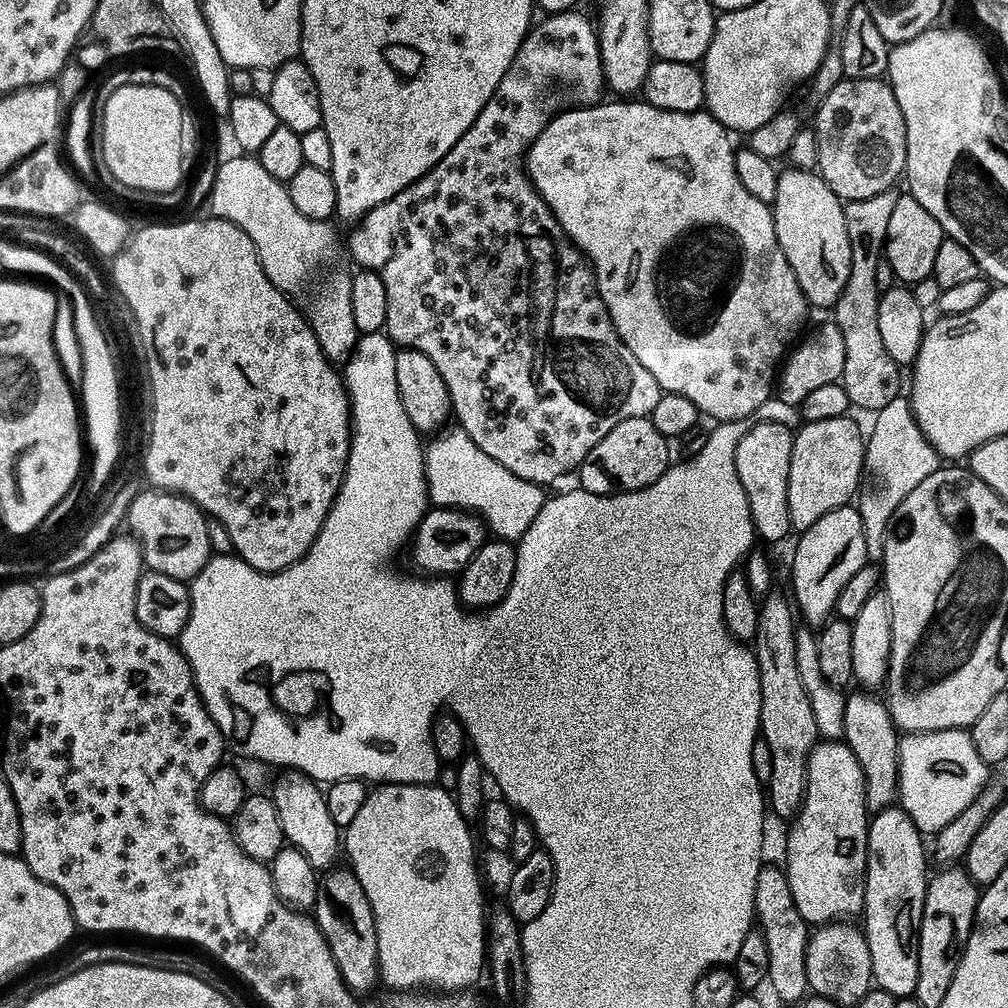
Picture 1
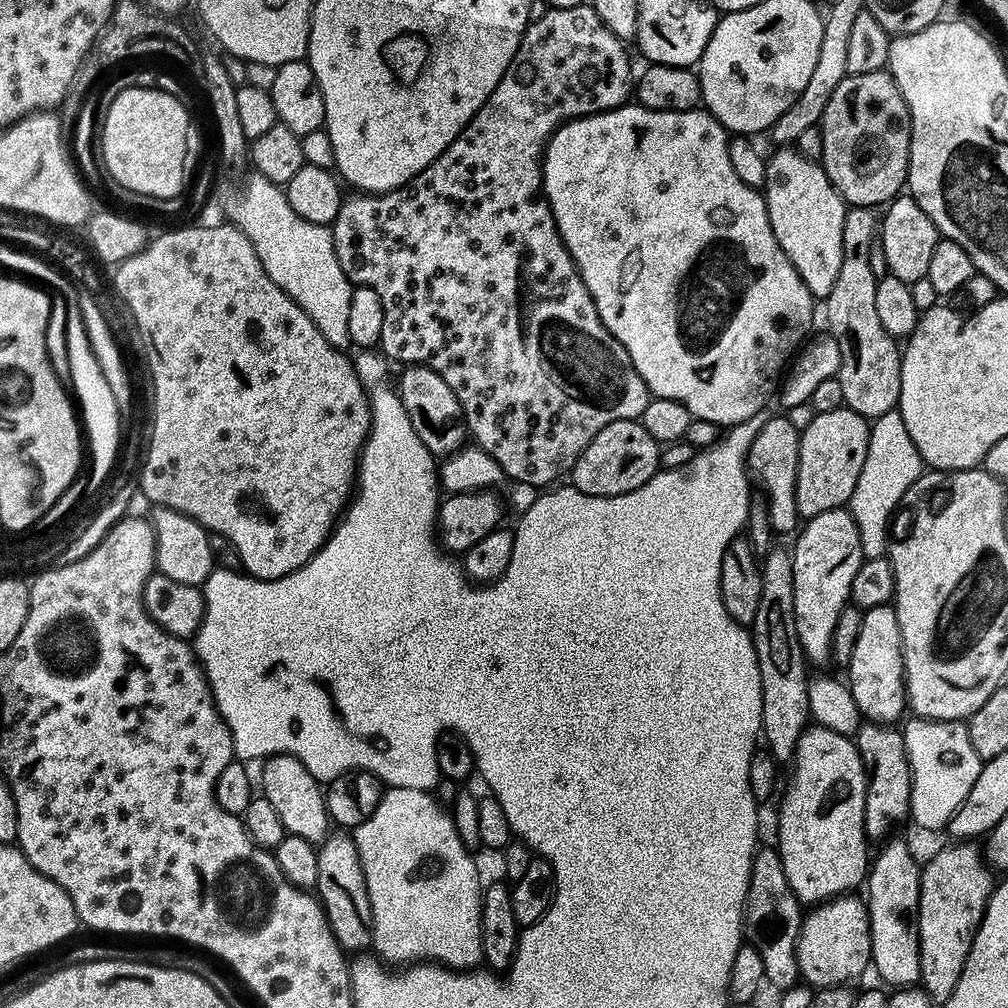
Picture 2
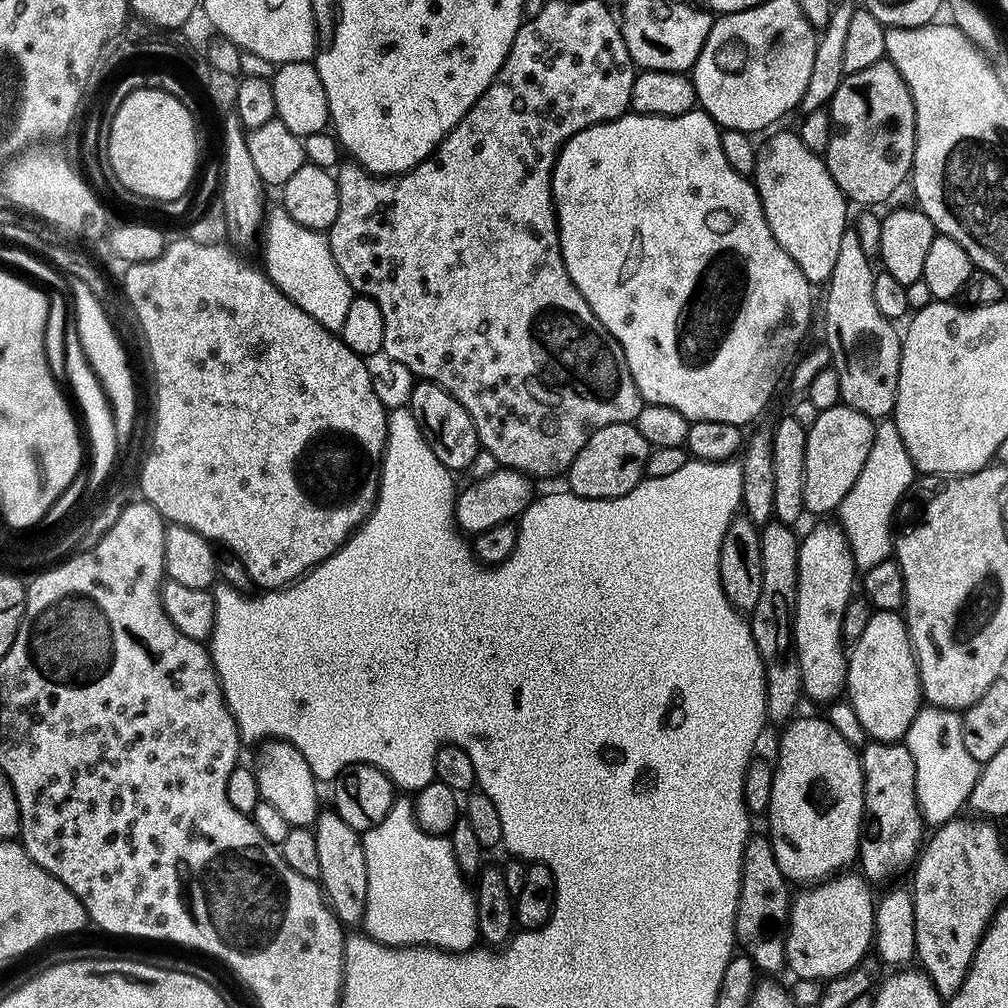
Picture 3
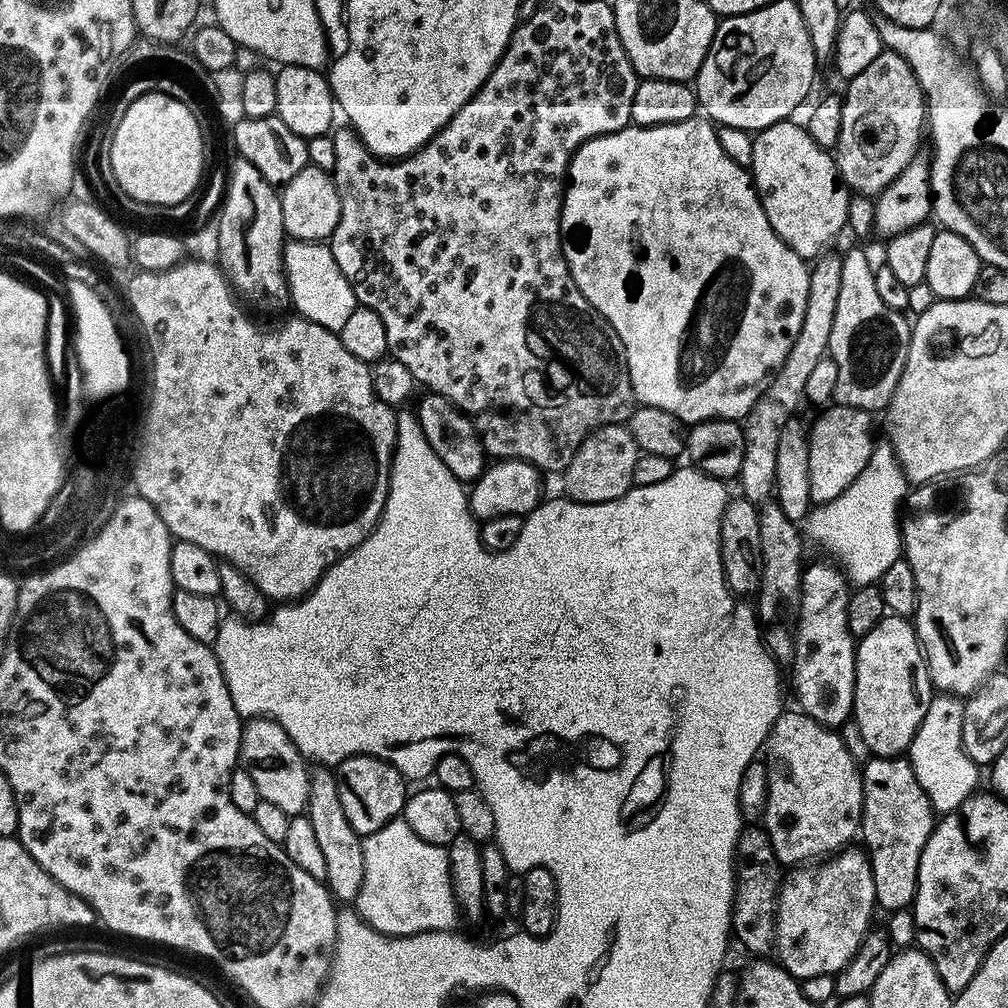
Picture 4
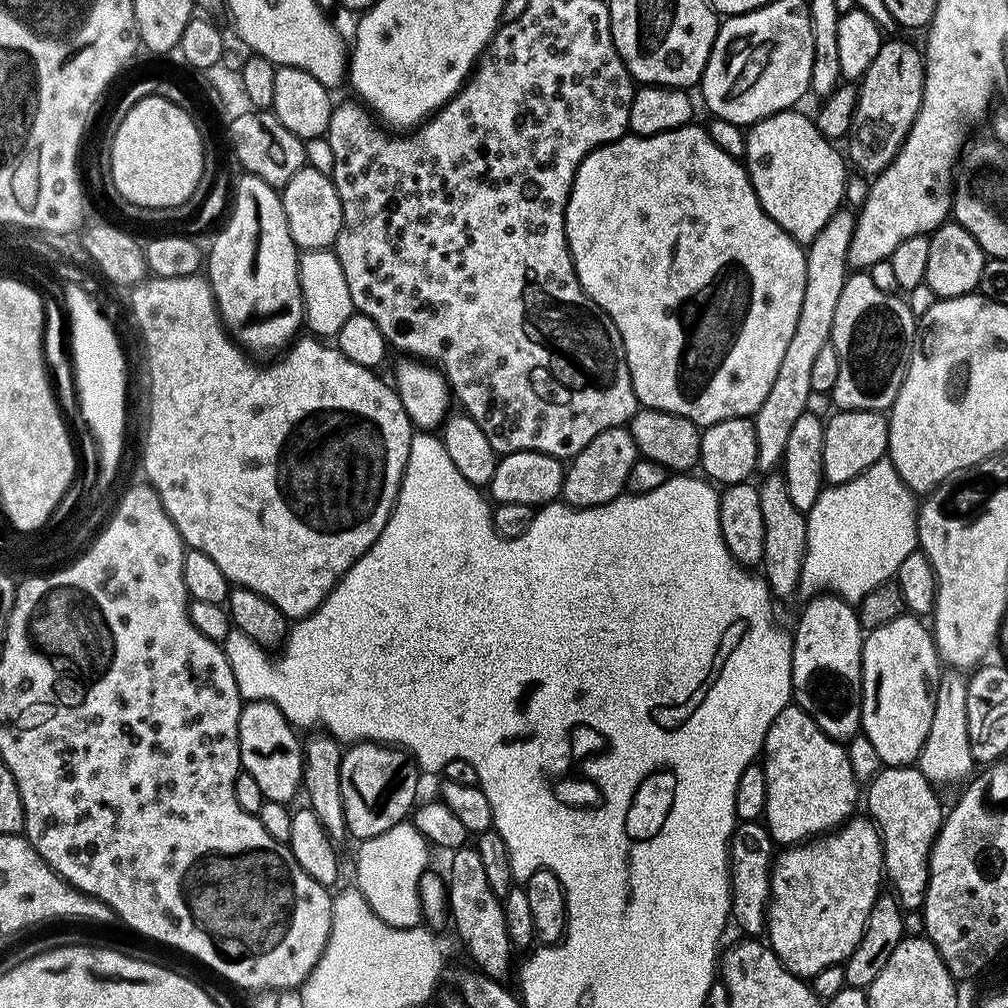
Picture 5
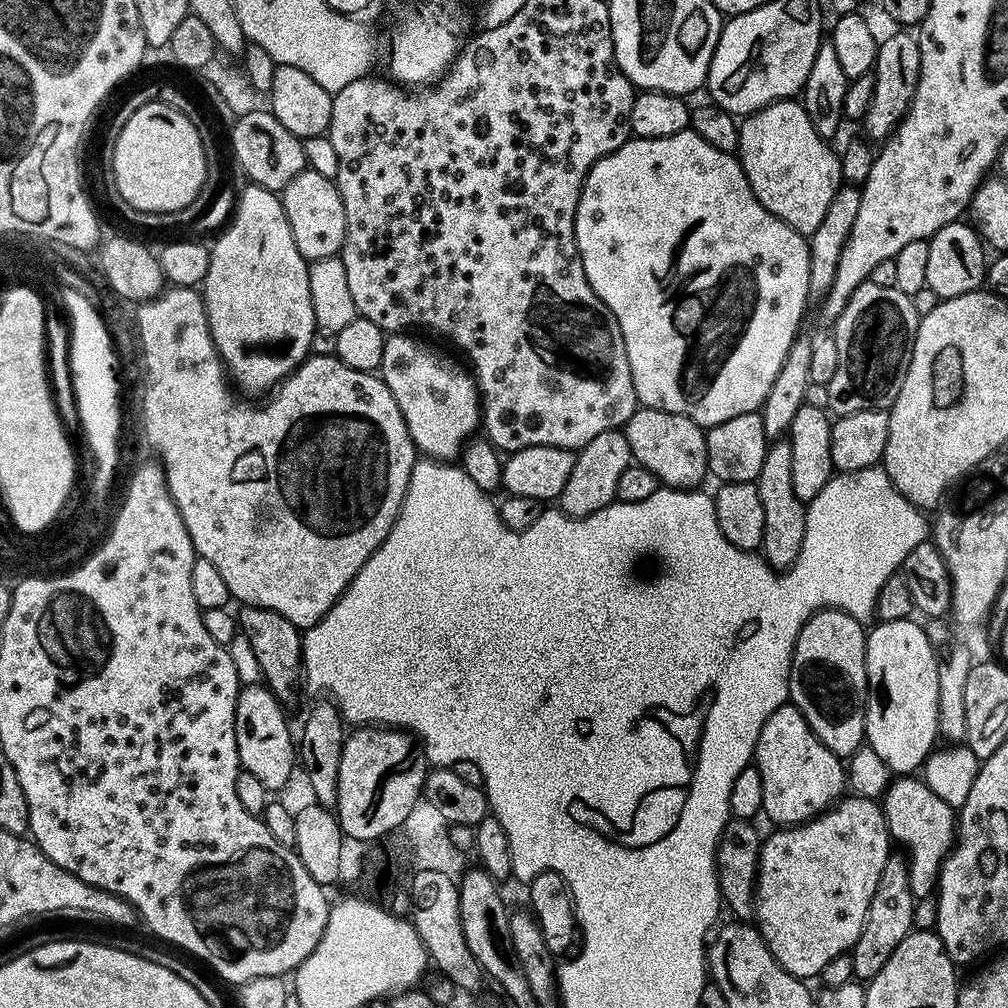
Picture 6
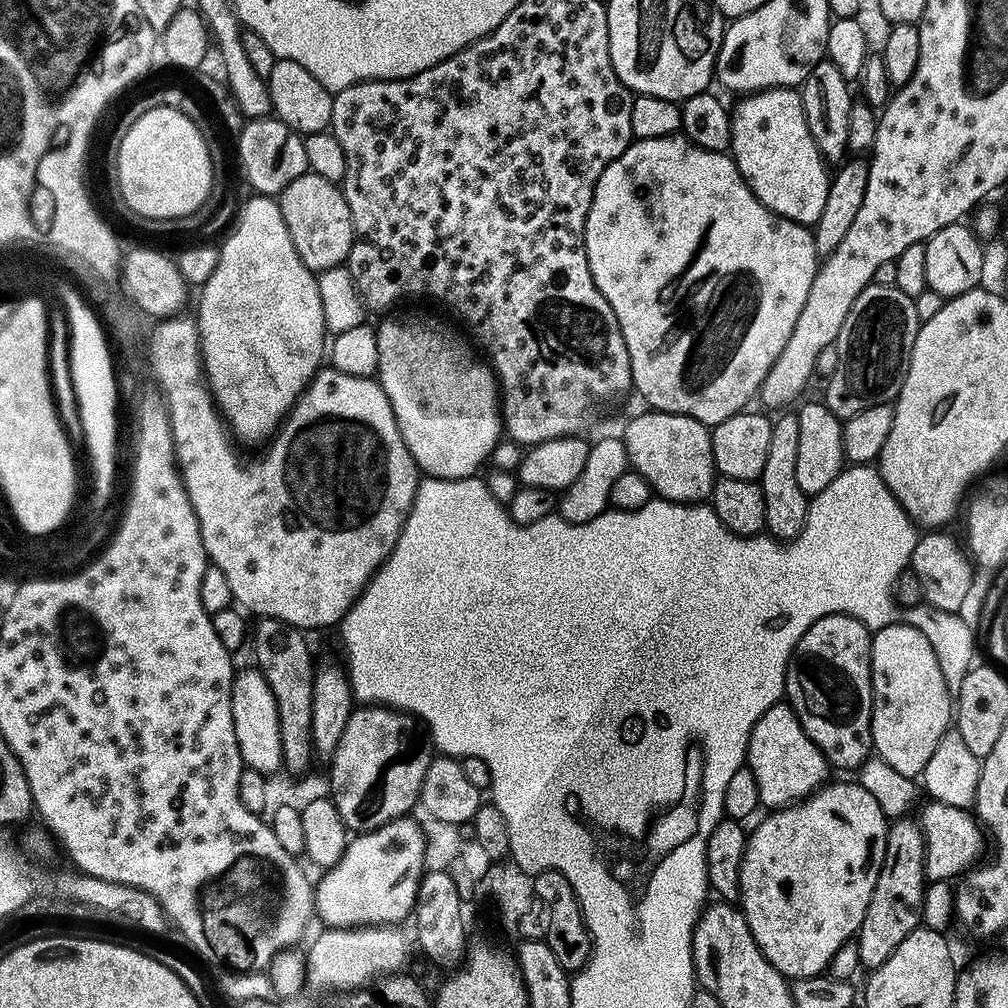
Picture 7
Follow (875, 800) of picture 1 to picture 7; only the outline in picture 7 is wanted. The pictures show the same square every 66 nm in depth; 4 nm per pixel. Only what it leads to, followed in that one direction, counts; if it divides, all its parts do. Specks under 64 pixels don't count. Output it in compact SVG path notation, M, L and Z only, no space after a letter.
M929 799L924 809L919 809L918 823L924 832L924 875L929 881L955 881L981 859L986 844L986 832L968 808L943 804Z

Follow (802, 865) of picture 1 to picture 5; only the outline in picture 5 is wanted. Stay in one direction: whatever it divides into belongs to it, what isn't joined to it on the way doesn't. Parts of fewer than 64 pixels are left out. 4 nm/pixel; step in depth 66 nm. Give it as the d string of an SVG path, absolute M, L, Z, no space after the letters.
M789 706L770 722L770 730L766 730L766 738L762 749L762 763L766 774L766 806L763 819L772 833L777 845L791 846L803 844L815 837L831 833L839 829L853 815L856 799L861 799L861 785L854 778L854 770L850 770L848 749L841 741L827 736L798 706Z

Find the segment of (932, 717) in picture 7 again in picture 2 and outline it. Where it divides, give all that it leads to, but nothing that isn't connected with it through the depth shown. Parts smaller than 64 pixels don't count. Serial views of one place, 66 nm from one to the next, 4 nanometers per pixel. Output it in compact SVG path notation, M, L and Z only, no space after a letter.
M891 603L874 606L863 613L861 630L854 642L852 660L846 667L846 673L846 683L865 721L892 726L906 712L902 634L898 630L896 610Z

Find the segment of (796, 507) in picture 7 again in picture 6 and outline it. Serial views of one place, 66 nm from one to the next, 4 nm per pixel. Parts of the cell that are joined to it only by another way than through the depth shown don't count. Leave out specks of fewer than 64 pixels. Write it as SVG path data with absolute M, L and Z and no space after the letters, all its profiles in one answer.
M773 439L766 450L762 470L754 482L758 490L758 498L762 498L762 511L766 517L762 555L777 570L791 568L806 538L808 509L805 501L800 500L798 494L794 494L794 474L791 472L793 466L794 457L788 439Z

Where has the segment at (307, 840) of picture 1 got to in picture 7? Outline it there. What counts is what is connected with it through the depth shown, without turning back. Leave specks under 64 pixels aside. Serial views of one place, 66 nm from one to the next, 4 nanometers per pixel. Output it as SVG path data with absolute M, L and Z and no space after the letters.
M249 666L232 677L230 710L234 714L234 734L238 738L238 750L247 767L265 774L281 771L283 754L282 738L279 737L278 709L274 693L266 678L255 666Z

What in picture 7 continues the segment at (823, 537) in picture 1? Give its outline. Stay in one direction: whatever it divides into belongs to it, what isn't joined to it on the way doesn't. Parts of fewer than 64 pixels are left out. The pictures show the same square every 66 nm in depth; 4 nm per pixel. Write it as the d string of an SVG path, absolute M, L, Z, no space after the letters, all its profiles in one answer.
M824 616L802 634L792 651L784 679L784 696L802 722L802 730L822 750L829 765L858 770L873 755L872 747L872 637L873 633L852 616Z

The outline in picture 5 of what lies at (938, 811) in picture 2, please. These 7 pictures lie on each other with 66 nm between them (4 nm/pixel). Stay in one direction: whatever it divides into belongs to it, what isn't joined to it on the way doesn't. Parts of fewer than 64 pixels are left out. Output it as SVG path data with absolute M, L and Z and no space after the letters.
M960 670L945 671L945 676L939 677L940 685L934 688L934 718L930 718L930 734L926 734L926 742L920 751L918 767L922 775L933 785L948 784L954 780L964 782L973 775L974 761L970 754L970 734L966 730L966 690L968 681L965 673Z

